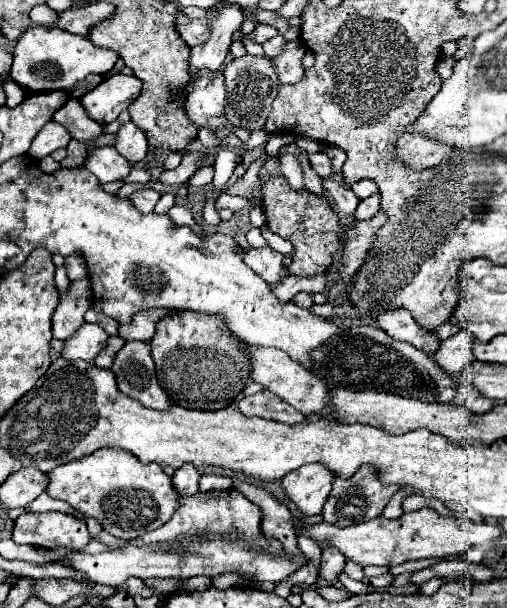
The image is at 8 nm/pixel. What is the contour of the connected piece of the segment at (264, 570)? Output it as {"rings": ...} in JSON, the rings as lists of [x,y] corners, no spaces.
{"rings":[[[236,489],[208,491],[182,497],[174,517],[158,531],[130,539],[124,547],[108,547],[102,553],[70,553],[60,563],[80,571],[88,581],[120,589],[130,577],[146,579],[190,579],[196,575],[216,577],[234,573],[254,581],[280,583],[288,579],[300,565],[284,551],[278,539],[262,533],[262,509],[250,503]]]}

